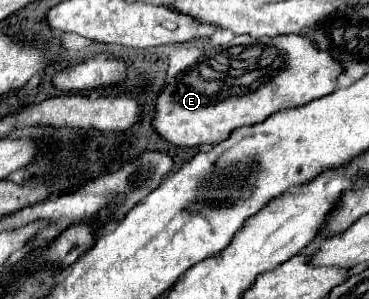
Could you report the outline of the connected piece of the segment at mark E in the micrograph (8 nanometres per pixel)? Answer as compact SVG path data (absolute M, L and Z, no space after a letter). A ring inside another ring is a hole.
M290 34L258 40L236 36L232 42L208 50L164 86L156 100L152 126L176 146L218 144L240 126L262 122L282 108L304 106L334 92L342 72L342 64L330 52L318 50L314 40L306 36Z

